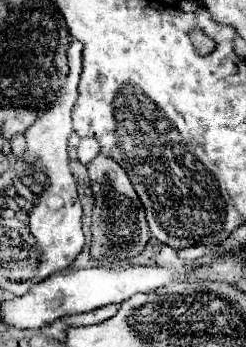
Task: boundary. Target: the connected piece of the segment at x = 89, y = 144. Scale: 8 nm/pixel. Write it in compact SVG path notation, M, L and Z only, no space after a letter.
M83 138L77 146L77 158L81 164L91 162L99 154L99 144L93 138Z

